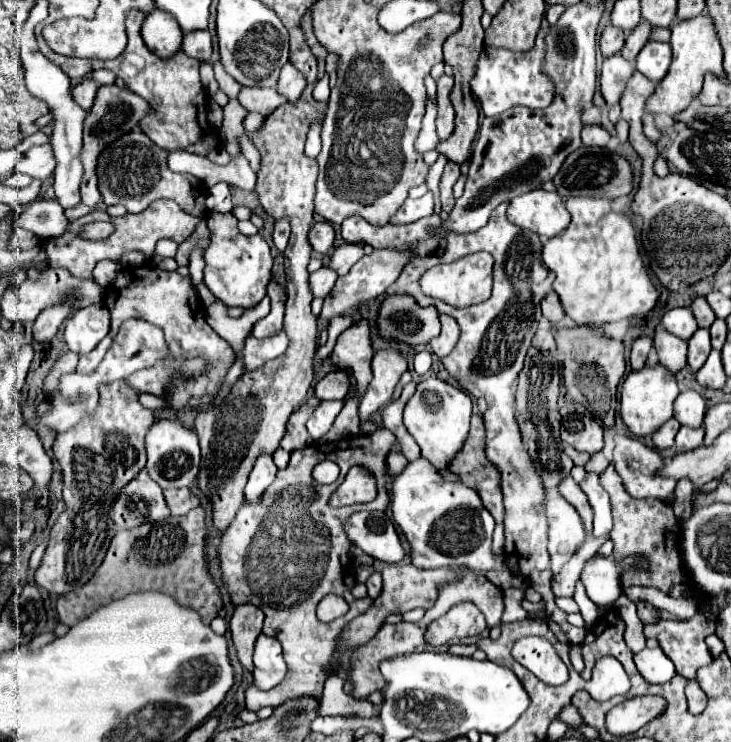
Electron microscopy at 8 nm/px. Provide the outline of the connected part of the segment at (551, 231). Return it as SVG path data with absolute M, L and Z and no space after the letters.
M542 188L516 196L506 214L512 224L536 234L544 234L539 236L542 244L564 232L570 224L570 214L564 200L556 192L546 192Z

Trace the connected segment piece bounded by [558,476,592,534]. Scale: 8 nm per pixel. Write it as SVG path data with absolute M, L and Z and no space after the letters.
M568 476L568 478L564 478L564 482L560 484L558 490L560 490L560 494L576 508L576 512L580 514L586 534L592 534L592 508L590 508L590 504L588 504L586 494L580 490L580 486Z

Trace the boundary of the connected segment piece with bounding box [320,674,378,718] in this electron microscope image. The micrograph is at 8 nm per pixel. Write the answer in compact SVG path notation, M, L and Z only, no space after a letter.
M330 674L324 686L324 696L322 696L322 706L320 714L322 716L348 716L356 714L360 718L370 718L378 716L376 706L370 700L356 700L352 696L346 696L344 692L344 680L338 678L336 674Z

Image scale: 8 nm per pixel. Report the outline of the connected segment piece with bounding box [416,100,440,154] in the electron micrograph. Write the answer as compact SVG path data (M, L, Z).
M428 100L428 108L426 108L426 116L422 120L422 130L420 130L420 136L416 138L416 150L420 150L420 154L428 152L428 150L434 150L436 144L440 142L436 138L436 106L434 102Z

